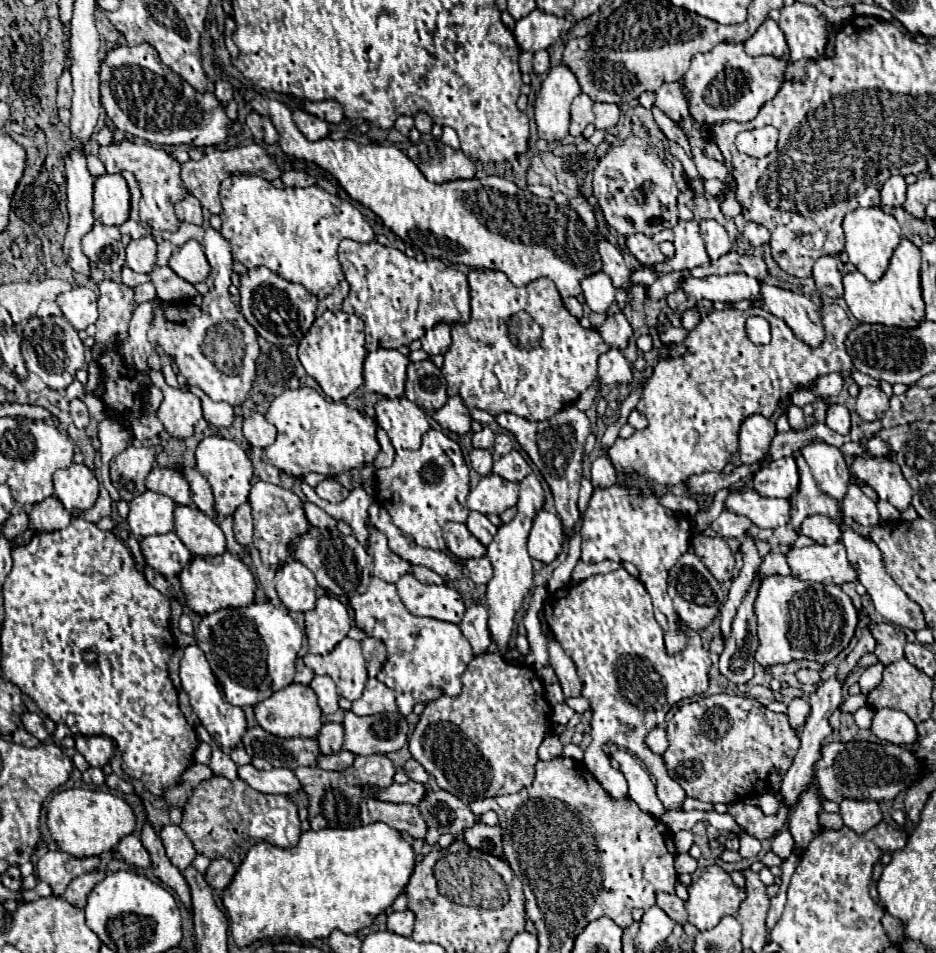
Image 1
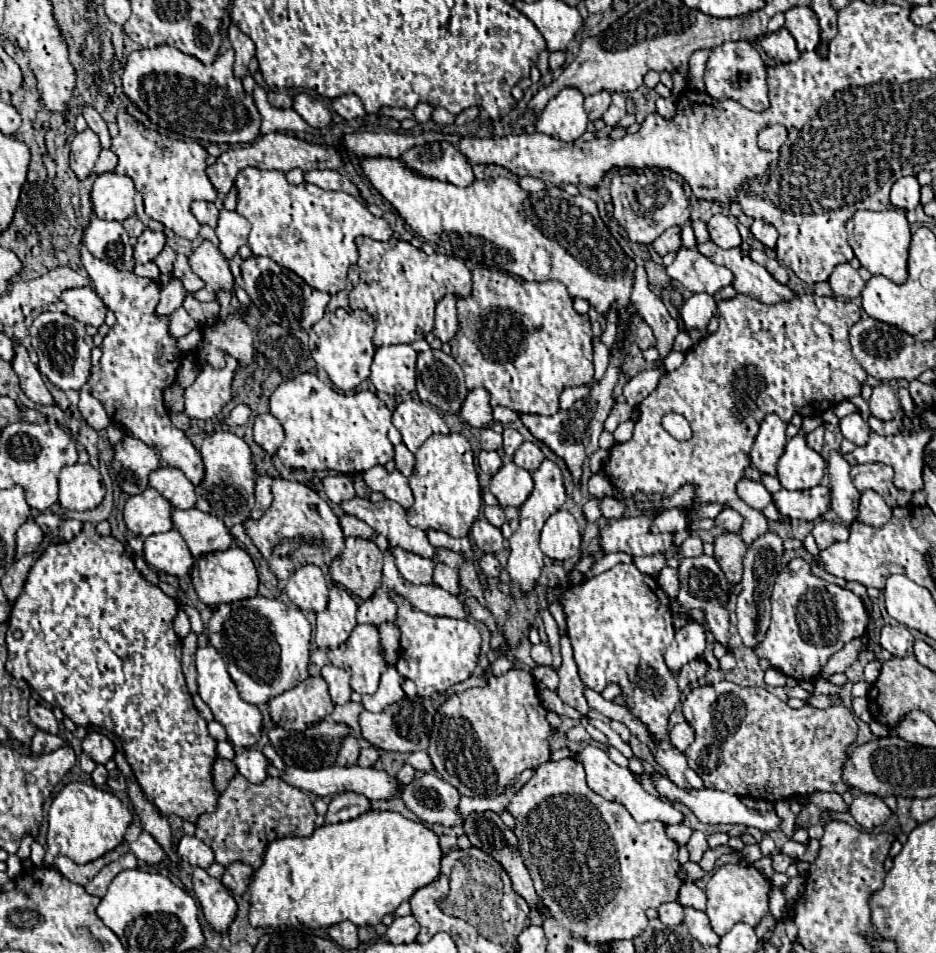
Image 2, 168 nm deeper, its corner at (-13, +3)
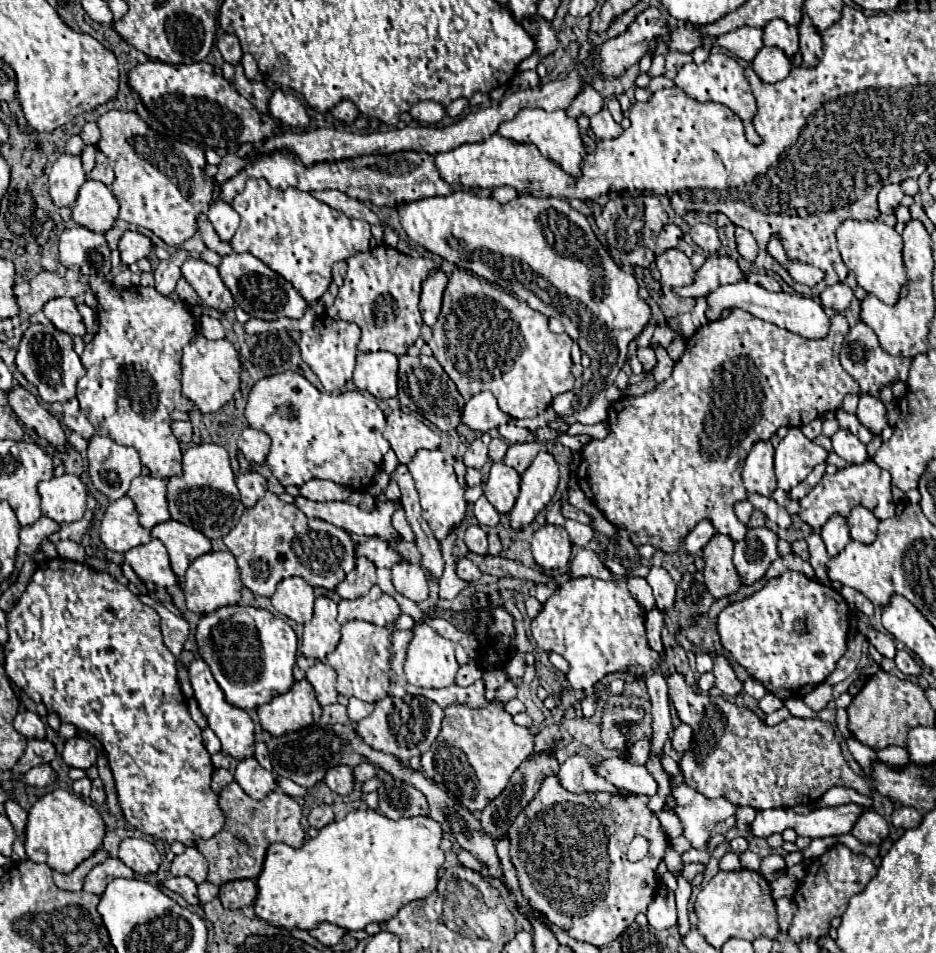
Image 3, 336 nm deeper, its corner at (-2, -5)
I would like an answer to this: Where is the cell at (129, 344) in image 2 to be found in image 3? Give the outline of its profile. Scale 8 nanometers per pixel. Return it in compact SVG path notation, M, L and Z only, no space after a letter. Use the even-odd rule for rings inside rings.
M80 275L80 283L86 283L98 299L98 333L82 353L82 365L86 375L78 381L78 401L82 413L96 427L98 435L106 435L118 445L134 447L140 453L142 465L150 469L152 477L178 477L182 475L182 453L178 439L170 429L170 411L172 409L192 409L190 401L182 397L180 391L180 357L186 343L194 335L194 319L182 301L174 303L168 297L162 297L154 287L130 287L118 289L110 281L98 281L92 275Z

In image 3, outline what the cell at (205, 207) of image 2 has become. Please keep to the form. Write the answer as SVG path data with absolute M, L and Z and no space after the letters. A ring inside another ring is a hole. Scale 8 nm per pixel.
M200 213L200 215L196 217L196 223L198 223L198 233L202 235L202 241L206 243L208 249L216 251L218 255L230 255L230 253L232 253L232 247L230 247L228 243L226 243L226 249L224 249L222 241L218 241L218 235L214 233L214 227L210 225L210 221L208 221L206 215Z

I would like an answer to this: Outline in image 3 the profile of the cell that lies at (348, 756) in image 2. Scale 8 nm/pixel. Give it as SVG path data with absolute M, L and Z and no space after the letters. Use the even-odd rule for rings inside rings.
M336 765L332 769L328 769L324 783L336 791L338 795L348 795L354 787L354 777L352 777L352 769L348 765Z

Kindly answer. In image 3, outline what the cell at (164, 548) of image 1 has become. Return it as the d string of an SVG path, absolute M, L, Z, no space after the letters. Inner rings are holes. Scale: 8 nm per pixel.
M152 539L146 545L138 545L130 549L124 555L124 561L146 583L154 583L156 587L166 587L166 589L176 585L176 575L170 567L168 551L164 543L158 539Z

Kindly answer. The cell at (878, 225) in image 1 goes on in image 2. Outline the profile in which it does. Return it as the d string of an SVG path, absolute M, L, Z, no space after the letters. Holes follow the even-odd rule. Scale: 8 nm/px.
M885 209L885 211L857 211L847 221L849 245L855 251L859 263L871 271L871 275L883 275L893 283L901 285L907 279L907 257L909 257L909 243L911 231L905 211L899 209Z

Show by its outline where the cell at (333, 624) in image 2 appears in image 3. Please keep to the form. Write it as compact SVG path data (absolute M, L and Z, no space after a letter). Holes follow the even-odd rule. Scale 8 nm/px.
M318 597L314 605L314 617L304 625L300 651L306 657L324 659L332 653L340 641L340 623L336 621L338 605L328 597Z

